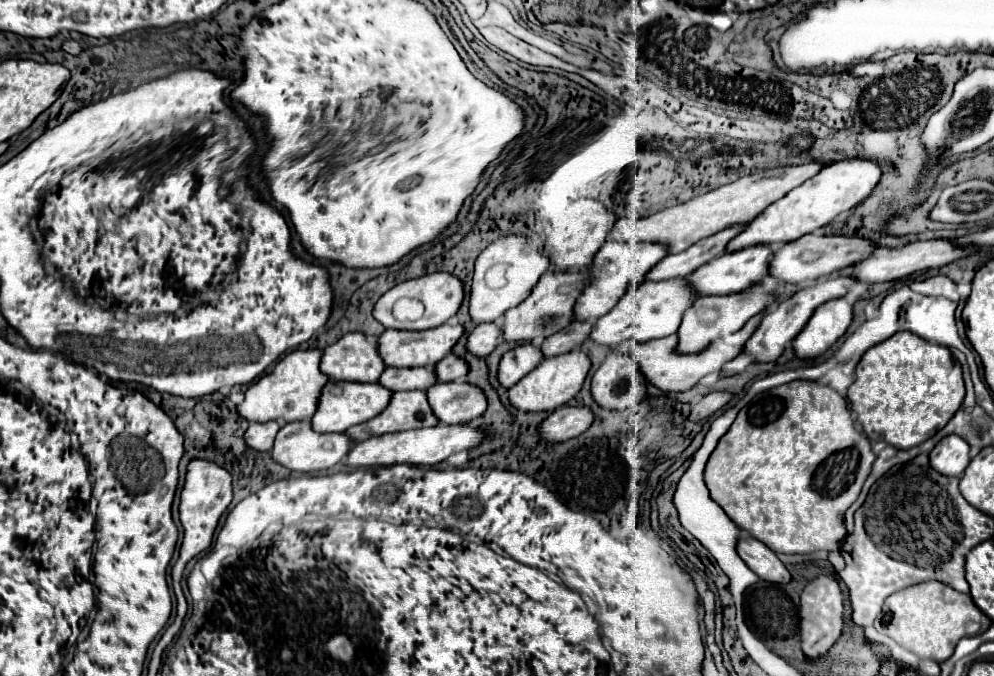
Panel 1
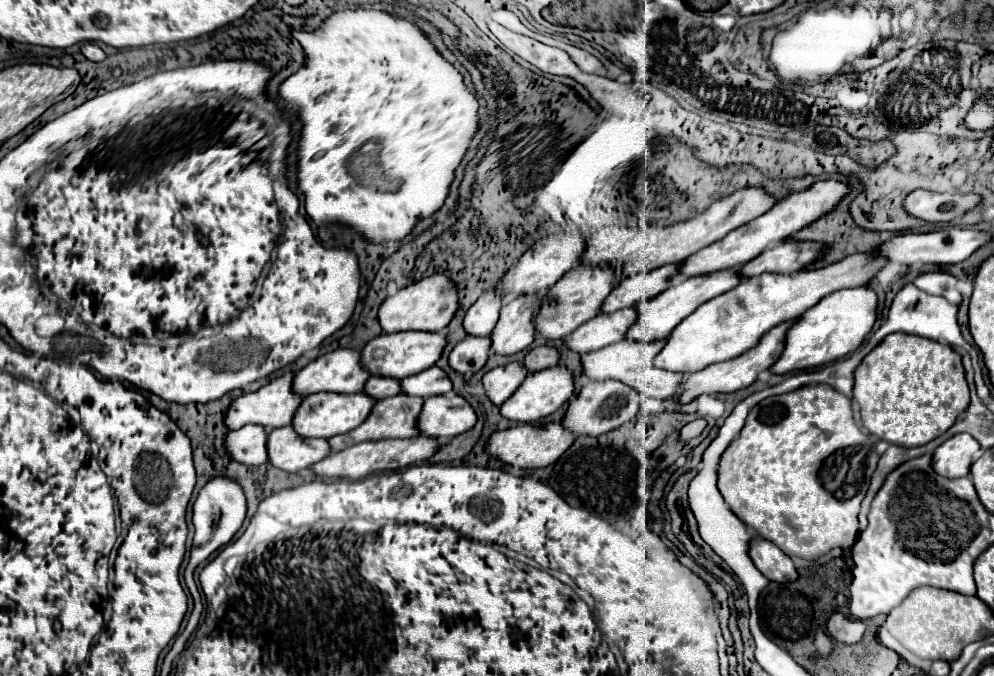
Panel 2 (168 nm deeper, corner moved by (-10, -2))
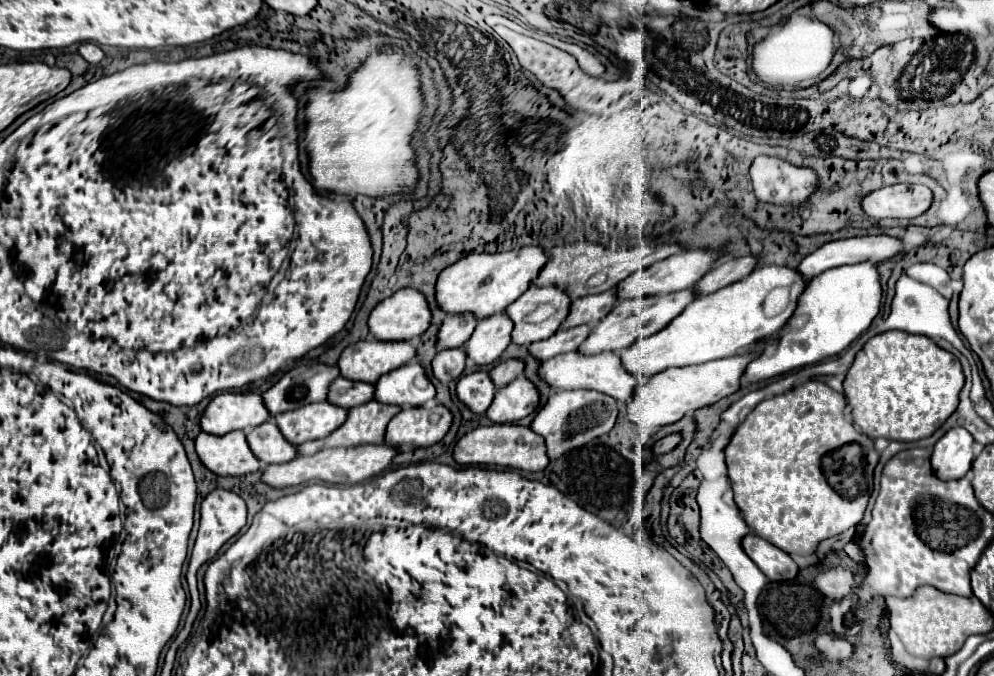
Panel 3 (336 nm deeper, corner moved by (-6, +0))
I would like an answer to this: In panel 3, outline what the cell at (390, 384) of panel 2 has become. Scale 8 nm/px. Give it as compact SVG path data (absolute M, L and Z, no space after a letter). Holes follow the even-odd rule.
M343 376L331 382L327 392L327 402L333 402L335 406L341 406L347 410L353 406L361 406L369 400L373 400L373 386L365 382L353 382Z

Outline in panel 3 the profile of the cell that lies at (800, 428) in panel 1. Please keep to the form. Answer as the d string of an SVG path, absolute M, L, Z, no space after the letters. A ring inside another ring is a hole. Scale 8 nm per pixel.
M809 380L757 404L725 448L743 520L787 554L813 554L821 540L859 524L867 508L879 454L871 446L855 446L863 436L845 422L843 410L843 394Z

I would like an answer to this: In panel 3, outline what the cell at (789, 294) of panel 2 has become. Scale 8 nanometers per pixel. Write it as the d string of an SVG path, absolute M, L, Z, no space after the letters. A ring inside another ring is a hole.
M761 266L747 278L733 282L713 294L695 298L673 322L657 334L639 338L629 348L619 352L621 364L627 372L649 378L671 366L691 366L709 360L741 354L755 340L767 338L781 330L797 306L805 282L797 270L785 266Z

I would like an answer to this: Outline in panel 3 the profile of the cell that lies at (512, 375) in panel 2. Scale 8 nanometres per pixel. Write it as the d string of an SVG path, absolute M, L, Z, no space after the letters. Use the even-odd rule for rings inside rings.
M483 370L463 376L457 382L457 398L475 414L483 414L489 408L495 392L497 386L493 386L489 374Z

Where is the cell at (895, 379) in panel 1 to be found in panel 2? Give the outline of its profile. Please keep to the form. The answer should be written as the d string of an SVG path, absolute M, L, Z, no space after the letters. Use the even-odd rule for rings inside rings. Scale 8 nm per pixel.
M899 332L889 334L875 350L871 350L863 358L863 362L855 370L853 396L859 404L863 426L875 438L903 448L915 448L935 440L937 436L947 432L955 424L957 414L969 406L969 386L965 380L961 356L945 344Z

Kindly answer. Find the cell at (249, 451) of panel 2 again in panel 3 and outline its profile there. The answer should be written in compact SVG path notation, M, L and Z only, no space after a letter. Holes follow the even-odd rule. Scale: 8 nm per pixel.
M241 430L229 432L225 436L201 432L195 440L195 452L203 466L217 476L243 476L263 468L261 460L249 450Z

